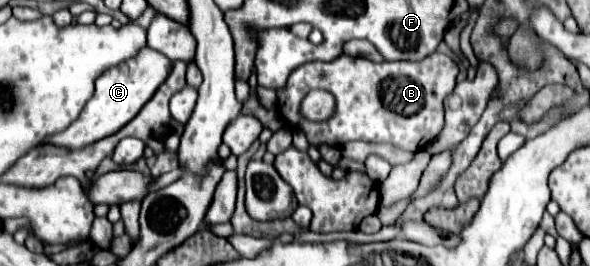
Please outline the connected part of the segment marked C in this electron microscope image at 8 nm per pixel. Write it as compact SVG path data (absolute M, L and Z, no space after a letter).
M144 47L138 53L138 57L106 69L96 79L96 91L94 91L92 99L84 105L78 119L72 121L68 129L48 135L40 145L50 143L56 147L66 147L66 149L84 149L104 137L114 135L116 131L120 131L128 121L132 121L138 115L138 111L144 107L144 103L164 83L164 79L170 73L170 67L172 67L170 59L166 59L162 53L156 53L156 51L150 51L148 47Z

